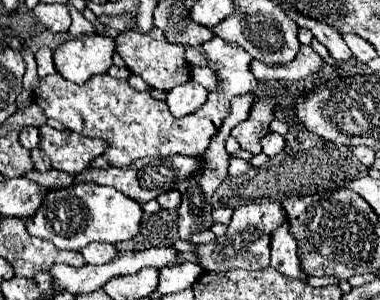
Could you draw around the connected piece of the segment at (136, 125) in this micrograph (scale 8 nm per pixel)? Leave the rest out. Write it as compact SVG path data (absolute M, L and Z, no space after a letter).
M214 36L210 42L202 44L202 50L210 62L220 64L218 78L222 86L210 92L208 104L204 104L196 114L188 114L184 118L172 118L166 102L158 102L150 96L150 92L138 92L128 84L128 80L118 80L108 74L90 78L84 86L76 86L60 78L60 74L46 76L34 90L34 102L42 108L46 118L62 122L68 130L82 136L104 138L110 144L104 156L112 166L128 166L146 156L200 156L208 148L208 138L212 138L216 126L220 126L230 114L230 100L238 94L254 92L258 84L250 72L252 56L242 46Z

